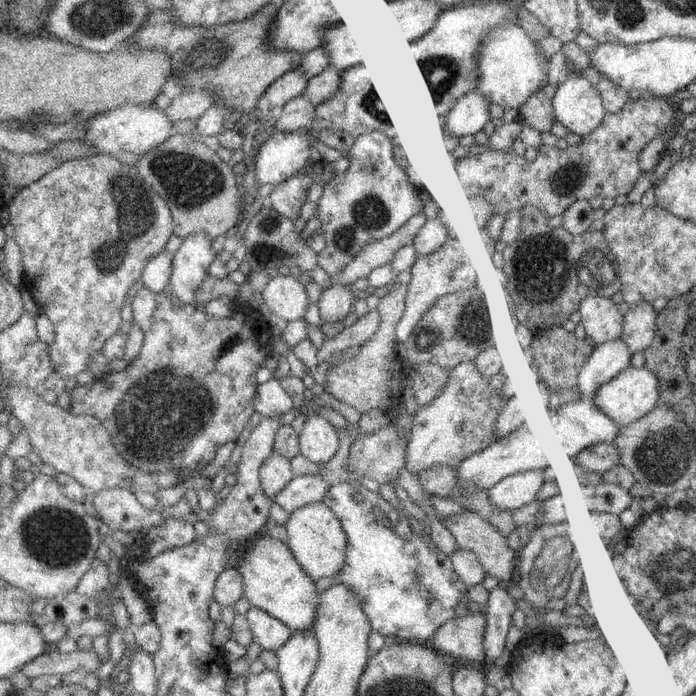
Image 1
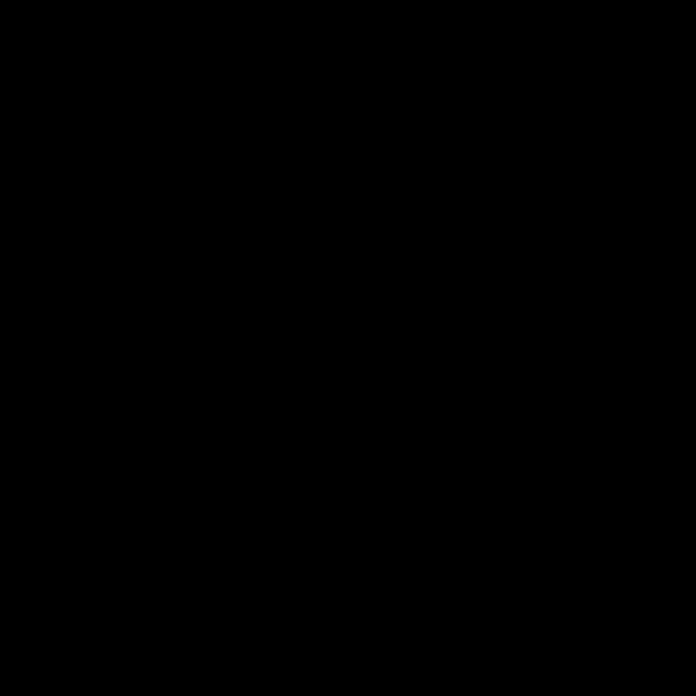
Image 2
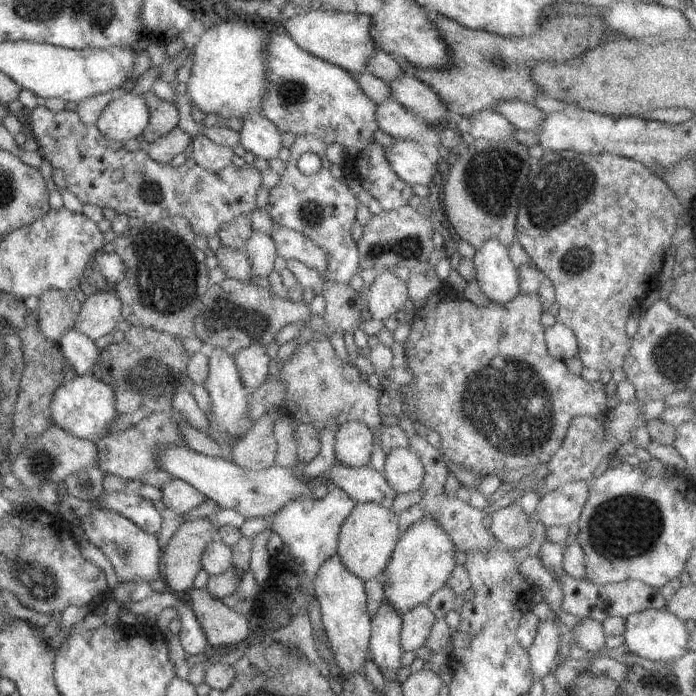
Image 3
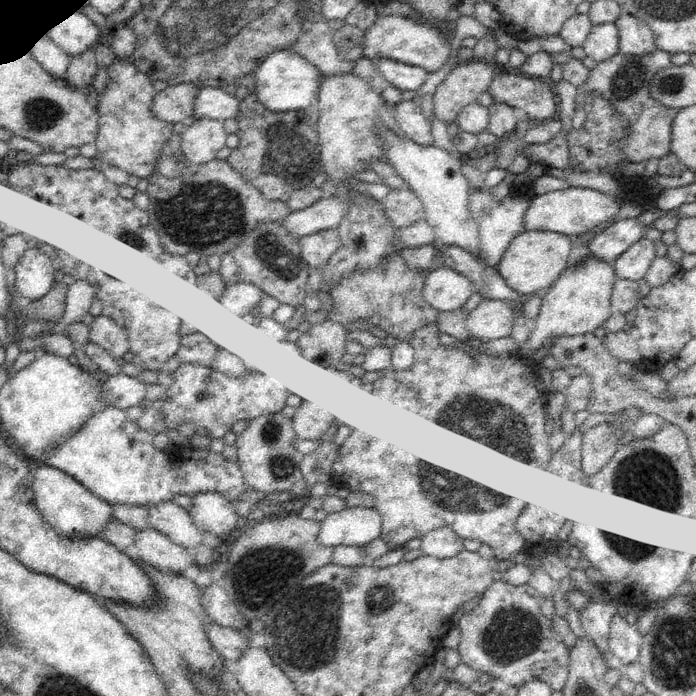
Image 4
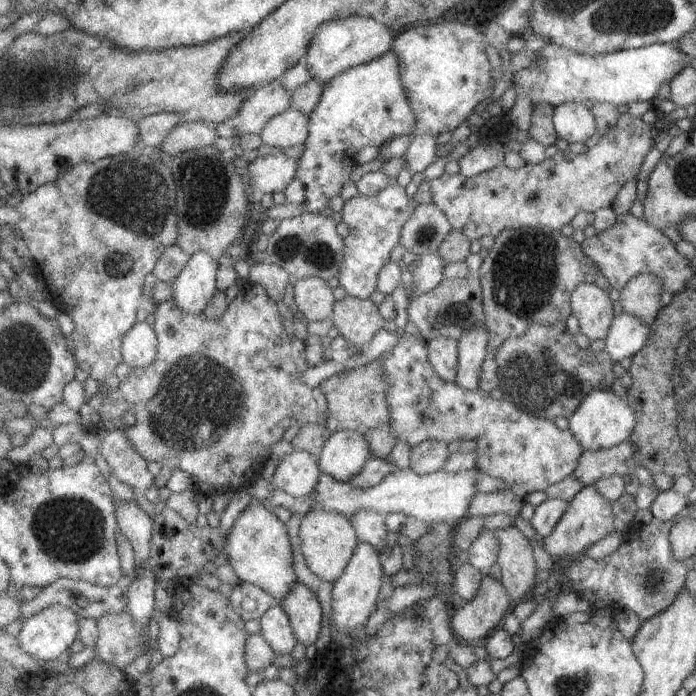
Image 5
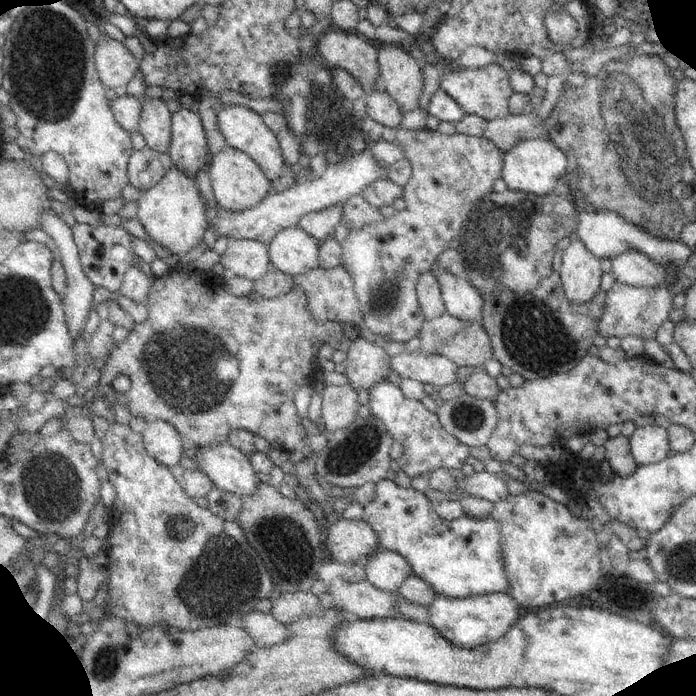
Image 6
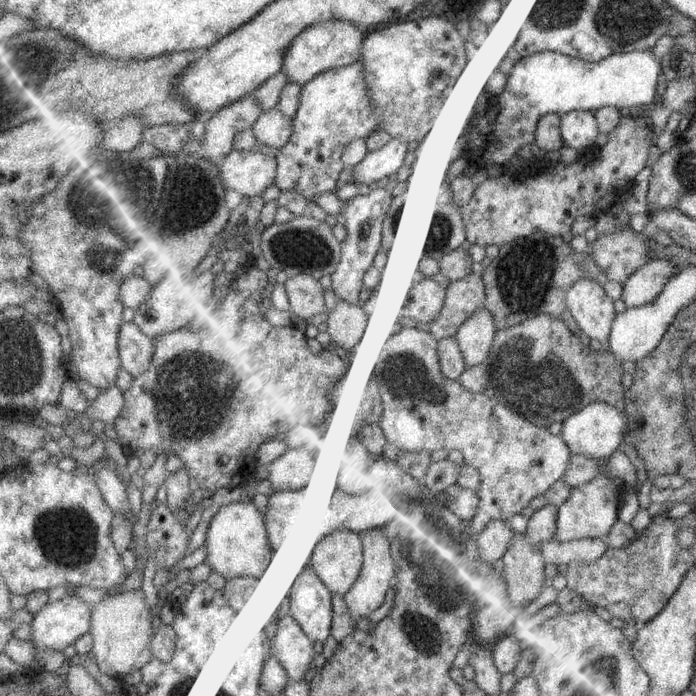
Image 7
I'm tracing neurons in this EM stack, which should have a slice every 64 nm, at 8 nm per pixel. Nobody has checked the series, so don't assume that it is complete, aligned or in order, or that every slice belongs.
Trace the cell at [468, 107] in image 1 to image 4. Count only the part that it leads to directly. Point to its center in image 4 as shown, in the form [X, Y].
[123, 391]

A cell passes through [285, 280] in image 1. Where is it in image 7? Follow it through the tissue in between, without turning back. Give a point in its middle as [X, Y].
[308, 298]

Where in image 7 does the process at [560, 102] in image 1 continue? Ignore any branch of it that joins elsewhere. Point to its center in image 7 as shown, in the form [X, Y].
[578, 129]

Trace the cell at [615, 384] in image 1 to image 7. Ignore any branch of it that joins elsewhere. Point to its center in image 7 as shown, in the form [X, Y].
[594, 431]

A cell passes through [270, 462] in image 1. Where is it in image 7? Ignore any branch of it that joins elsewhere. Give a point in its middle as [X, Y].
[296, 468]

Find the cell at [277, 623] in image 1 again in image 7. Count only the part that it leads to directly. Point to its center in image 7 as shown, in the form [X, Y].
[292, 647]

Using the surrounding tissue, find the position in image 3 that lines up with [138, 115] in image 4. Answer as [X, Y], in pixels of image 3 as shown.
[48, 267]

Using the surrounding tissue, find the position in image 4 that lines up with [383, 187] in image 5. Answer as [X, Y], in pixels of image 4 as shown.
[183, 409]

